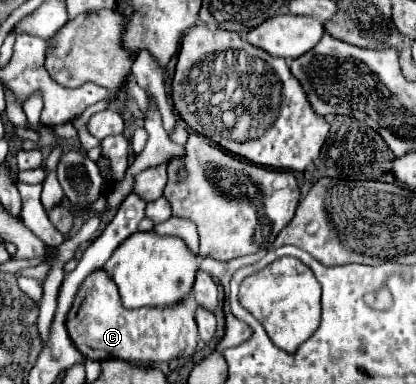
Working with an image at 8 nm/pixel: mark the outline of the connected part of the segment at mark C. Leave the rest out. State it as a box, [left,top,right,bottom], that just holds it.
[68,271,198,361]

